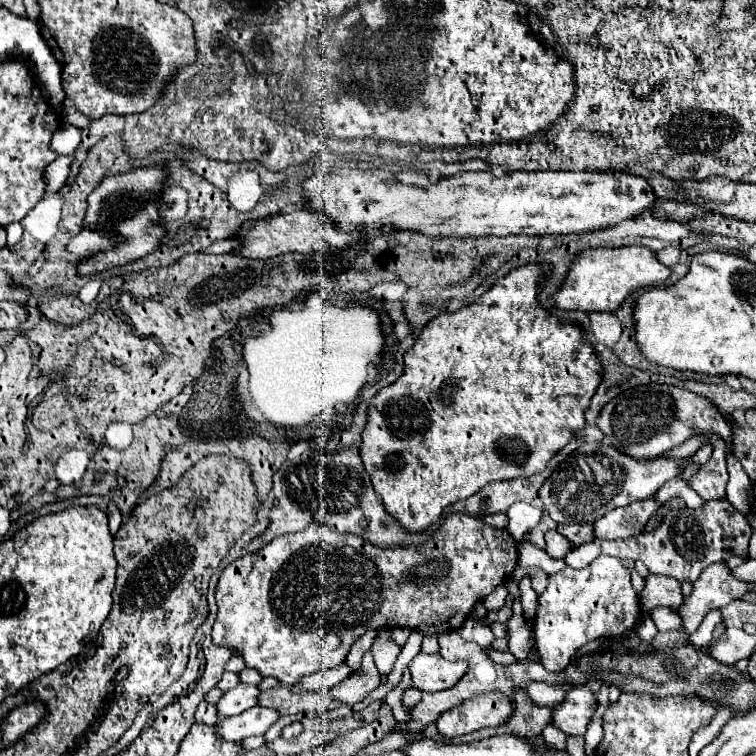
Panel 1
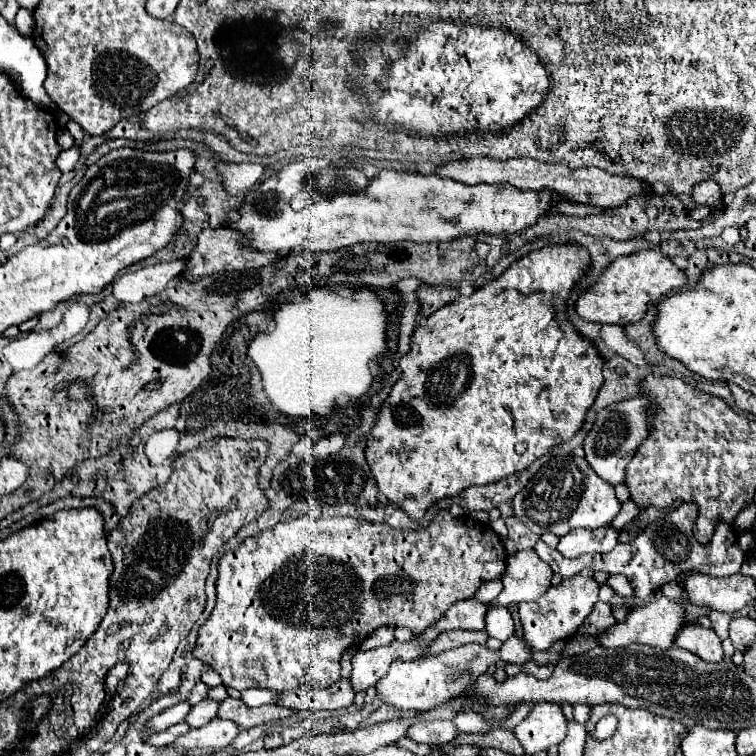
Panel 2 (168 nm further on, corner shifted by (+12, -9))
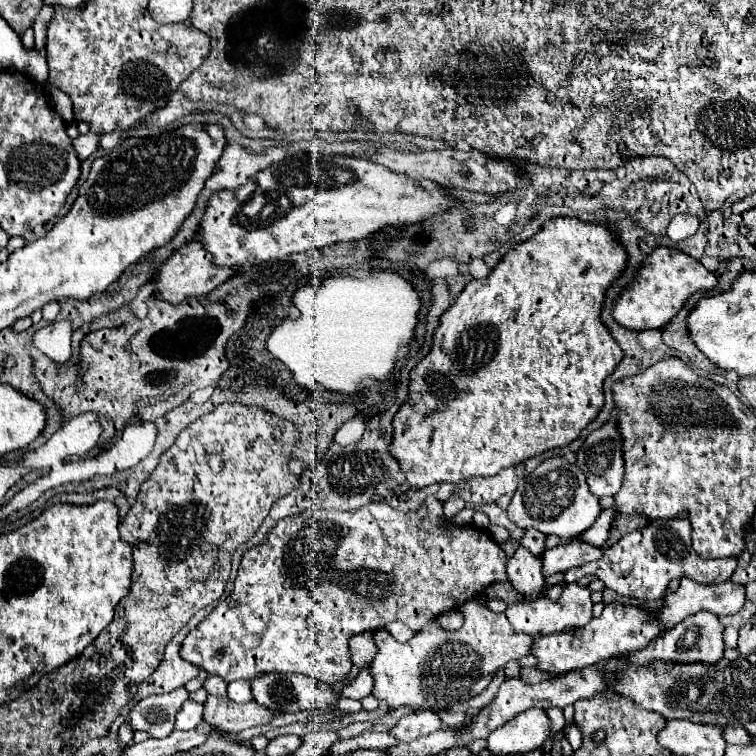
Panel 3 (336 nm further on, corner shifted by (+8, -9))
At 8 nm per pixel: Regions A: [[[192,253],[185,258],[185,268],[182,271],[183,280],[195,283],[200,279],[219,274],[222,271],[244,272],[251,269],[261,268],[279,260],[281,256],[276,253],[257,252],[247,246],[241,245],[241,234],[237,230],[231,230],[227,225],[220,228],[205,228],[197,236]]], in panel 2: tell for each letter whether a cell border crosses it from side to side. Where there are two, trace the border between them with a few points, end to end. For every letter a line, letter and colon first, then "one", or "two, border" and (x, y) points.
A: one

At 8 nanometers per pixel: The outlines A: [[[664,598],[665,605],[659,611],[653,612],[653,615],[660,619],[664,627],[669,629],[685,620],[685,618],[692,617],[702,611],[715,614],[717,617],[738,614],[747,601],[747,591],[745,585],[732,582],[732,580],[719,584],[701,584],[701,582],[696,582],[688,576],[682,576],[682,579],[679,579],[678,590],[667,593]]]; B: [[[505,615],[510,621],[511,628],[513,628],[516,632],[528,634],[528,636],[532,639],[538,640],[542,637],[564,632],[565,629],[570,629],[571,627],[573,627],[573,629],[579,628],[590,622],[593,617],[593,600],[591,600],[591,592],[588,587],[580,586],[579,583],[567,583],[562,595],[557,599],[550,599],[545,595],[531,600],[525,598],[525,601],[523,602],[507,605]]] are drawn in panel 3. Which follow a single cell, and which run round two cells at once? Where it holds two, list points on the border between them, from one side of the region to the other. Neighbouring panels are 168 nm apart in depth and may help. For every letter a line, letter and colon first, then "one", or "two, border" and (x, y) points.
A: one
B: one

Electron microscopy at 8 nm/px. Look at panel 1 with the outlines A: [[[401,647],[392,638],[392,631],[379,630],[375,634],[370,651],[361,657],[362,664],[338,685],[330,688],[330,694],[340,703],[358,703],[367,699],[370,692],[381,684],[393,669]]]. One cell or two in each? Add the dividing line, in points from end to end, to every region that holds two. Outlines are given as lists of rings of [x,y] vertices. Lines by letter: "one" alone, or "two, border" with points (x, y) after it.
A: two, border (370, 651), (376, 670), (383, 677)

